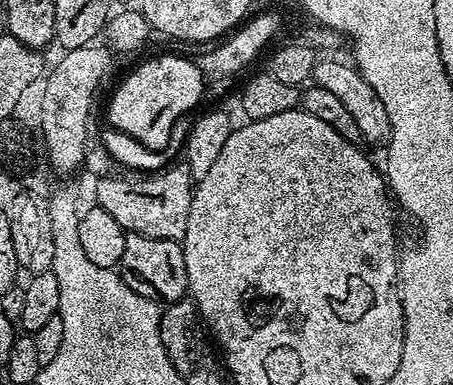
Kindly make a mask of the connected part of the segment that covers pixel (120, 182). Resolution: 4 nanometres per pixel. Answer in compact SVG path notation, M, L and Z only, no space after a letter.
M167 165L162 170L154 173L111 173L100 178L95 187L94 202L107 213L113 213L117 225L121 225L124 231L133 235L144 235L145 237L161 237L162 239L177 239L182 241L189 225L189 209L191 198L195 192L196 180L191 177L191 170L186 165Z

